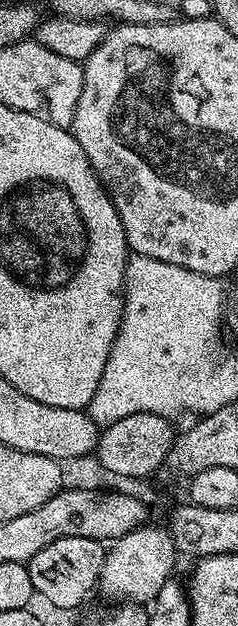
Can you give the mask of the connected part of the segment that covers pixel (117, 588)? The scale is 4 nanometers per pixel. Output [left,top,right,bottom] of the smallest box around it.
[98,522,178,605]

